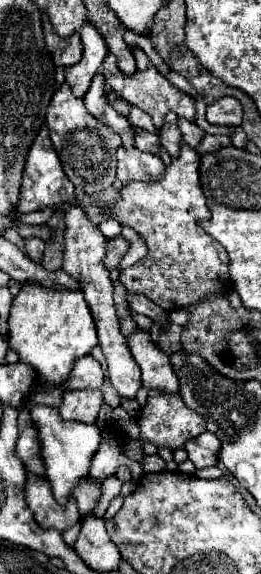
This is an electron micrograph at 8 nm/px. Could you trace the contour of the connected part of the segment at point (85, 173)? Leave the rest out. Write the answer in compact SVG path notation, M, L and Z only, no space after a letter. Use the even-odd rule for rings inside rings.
M68 84L54 94L48 106L48 128L52 146L62 162L62 168L74 186L80 186L86 194L102 194L116 180L116 150L120 148L120 138L104 122L90 116L80 98L76 98Z

